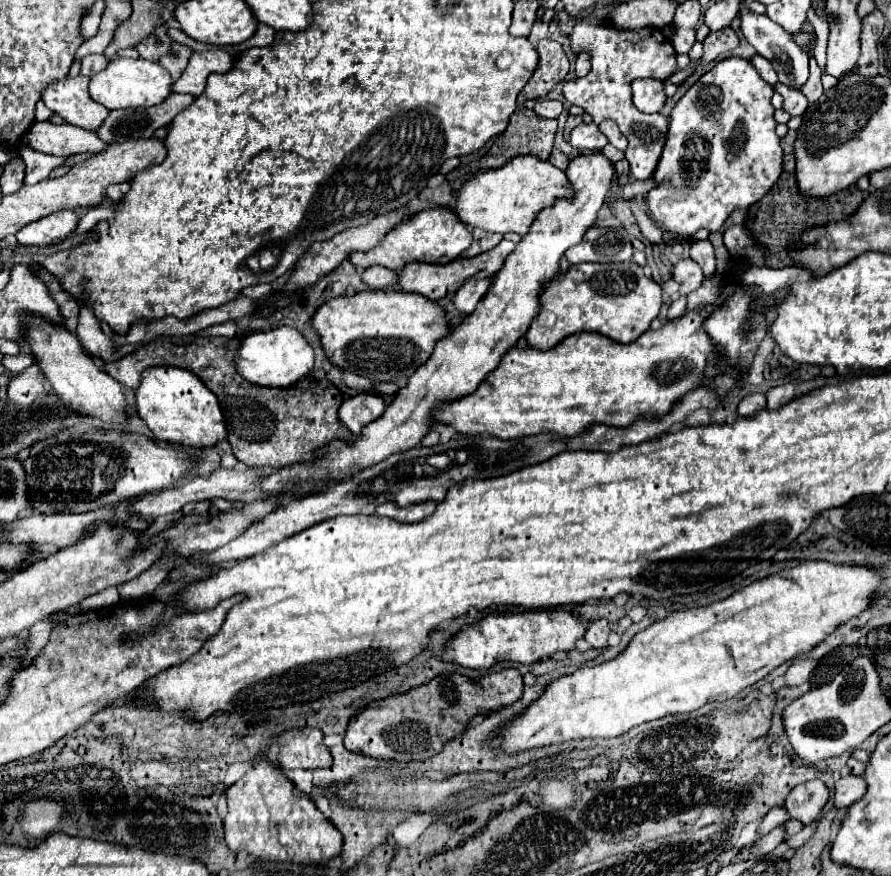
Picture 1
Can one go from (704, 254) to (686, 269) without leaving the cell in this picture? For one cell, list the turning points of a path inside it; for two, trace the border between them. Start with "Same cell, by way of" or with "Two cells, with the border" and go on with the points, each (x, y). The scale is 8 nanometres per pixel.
Two cells, with the border (687, 256), (696, 261), (696, 263), (700, 264), (700, 267), (702, 268), (702, 271), (704, 272), (705, 276)

